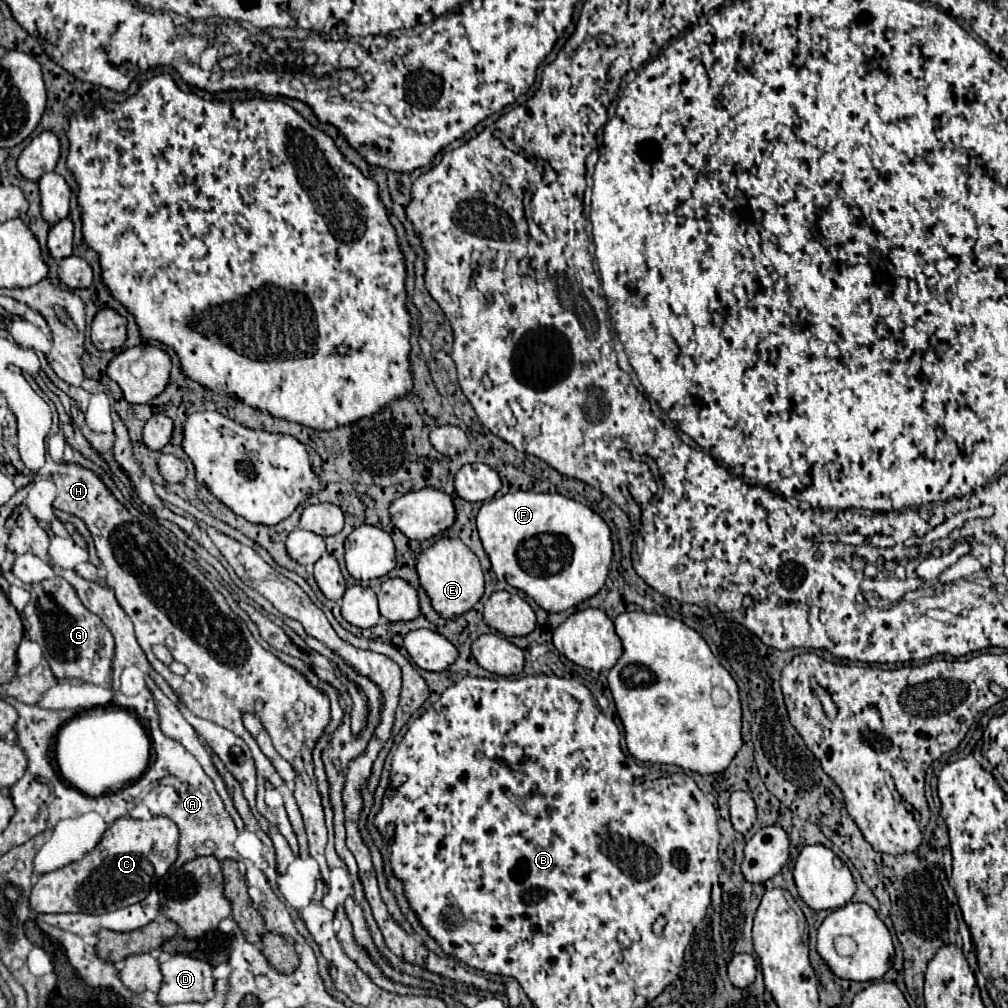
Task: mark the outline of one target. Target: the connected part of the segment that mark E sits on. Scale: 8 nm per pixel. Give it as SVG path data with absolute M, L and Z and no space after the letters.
M443 537L433 547L423 549L417 557L417 573L421 587L431 597L433 609L445 619L469 611L483 595L483 569L479 559L459 539Z

